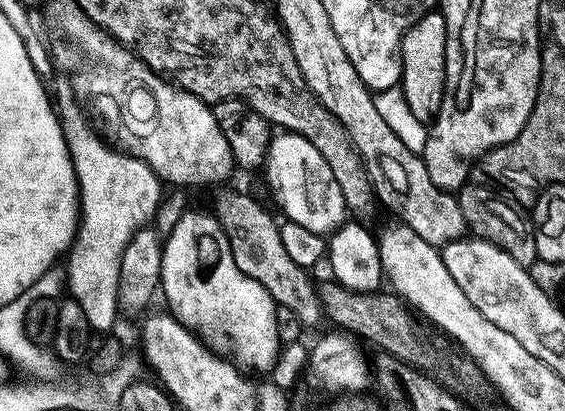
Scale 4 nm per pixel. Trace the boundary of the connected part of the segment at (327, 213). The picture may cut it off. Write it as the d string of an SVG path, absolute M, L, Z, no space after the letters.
M280 131L269 140L266 165L272 169L280 169L280 174L273 179L276 187L276 199L284 208L284 217L294 223L302 223L302 227L321 235L331 235L345 224L346 210L342 199L342 187L338 187L338 179L334 179L334 171L330 171L330 163L322 159L318 147L310 143L300 133Z

